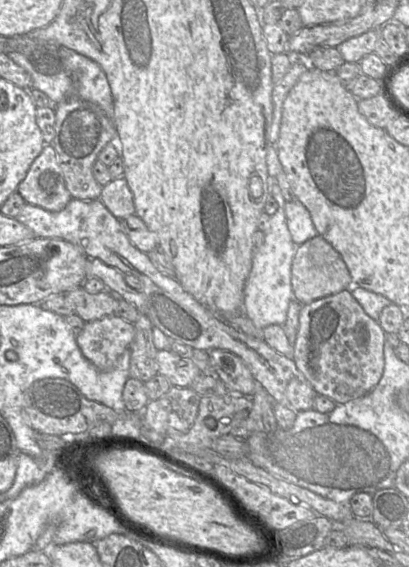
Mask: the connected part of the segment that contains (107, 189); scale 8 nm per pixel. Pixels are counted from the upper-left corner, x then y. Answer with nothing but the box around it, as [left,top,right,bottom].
[99,177,135,219]

